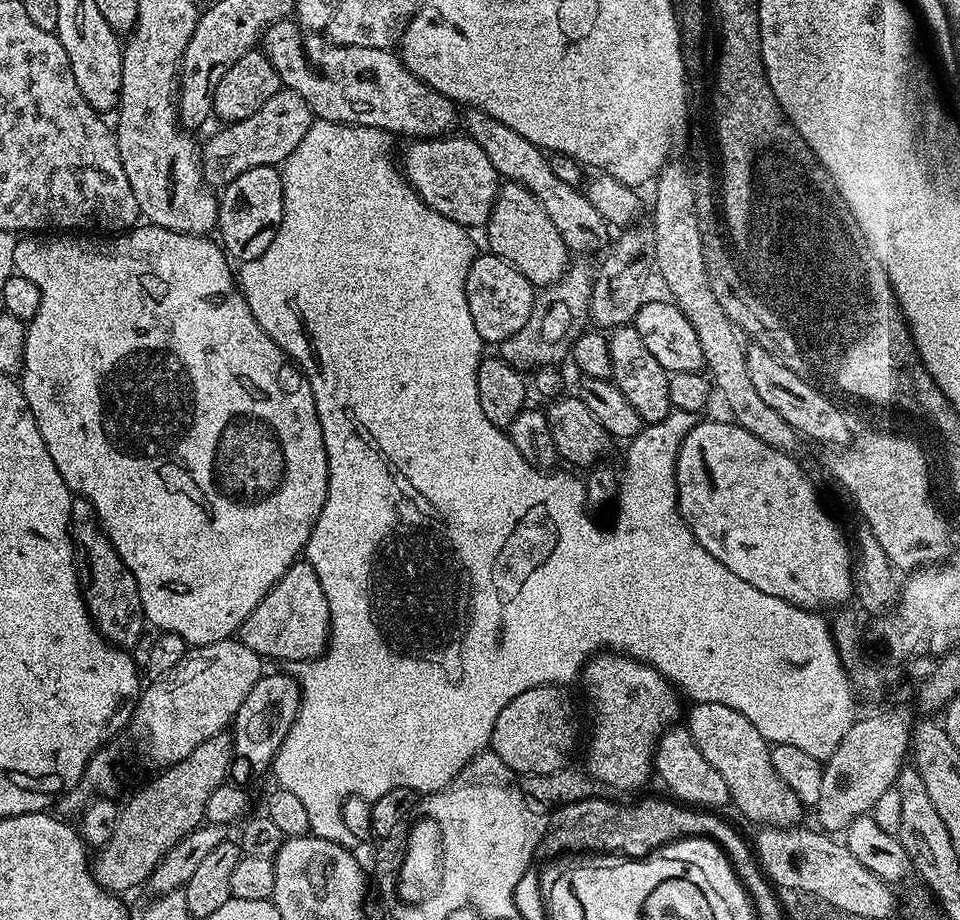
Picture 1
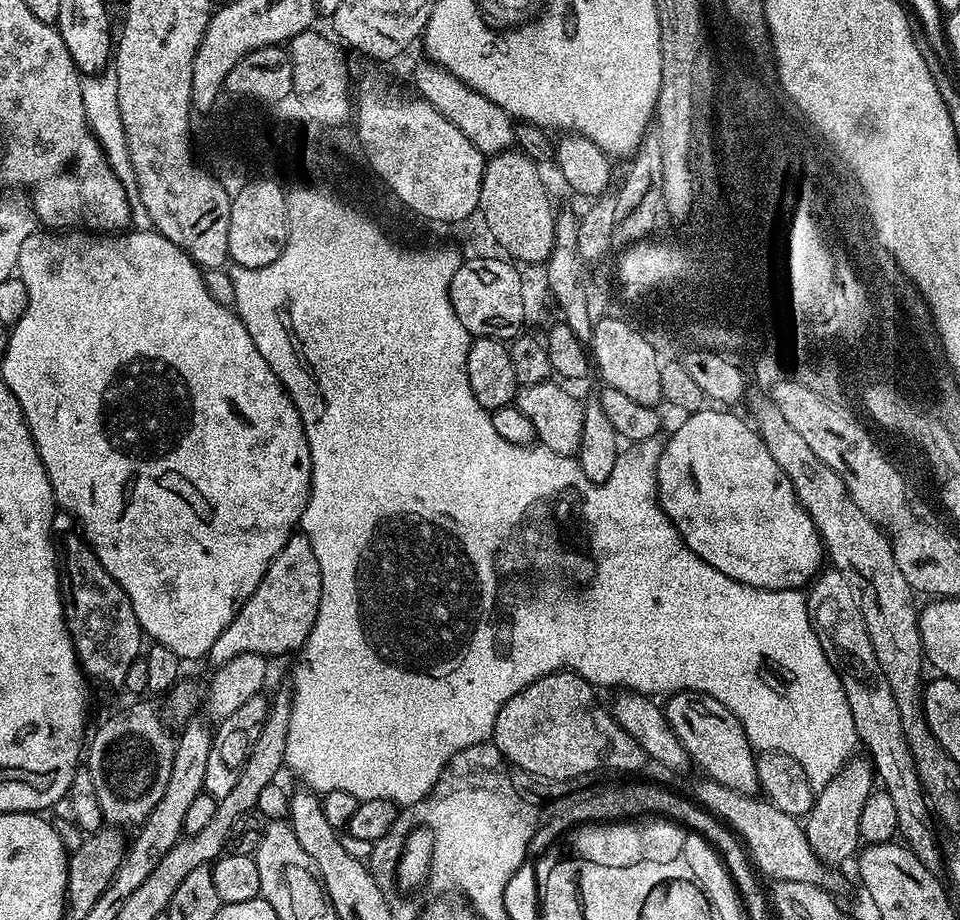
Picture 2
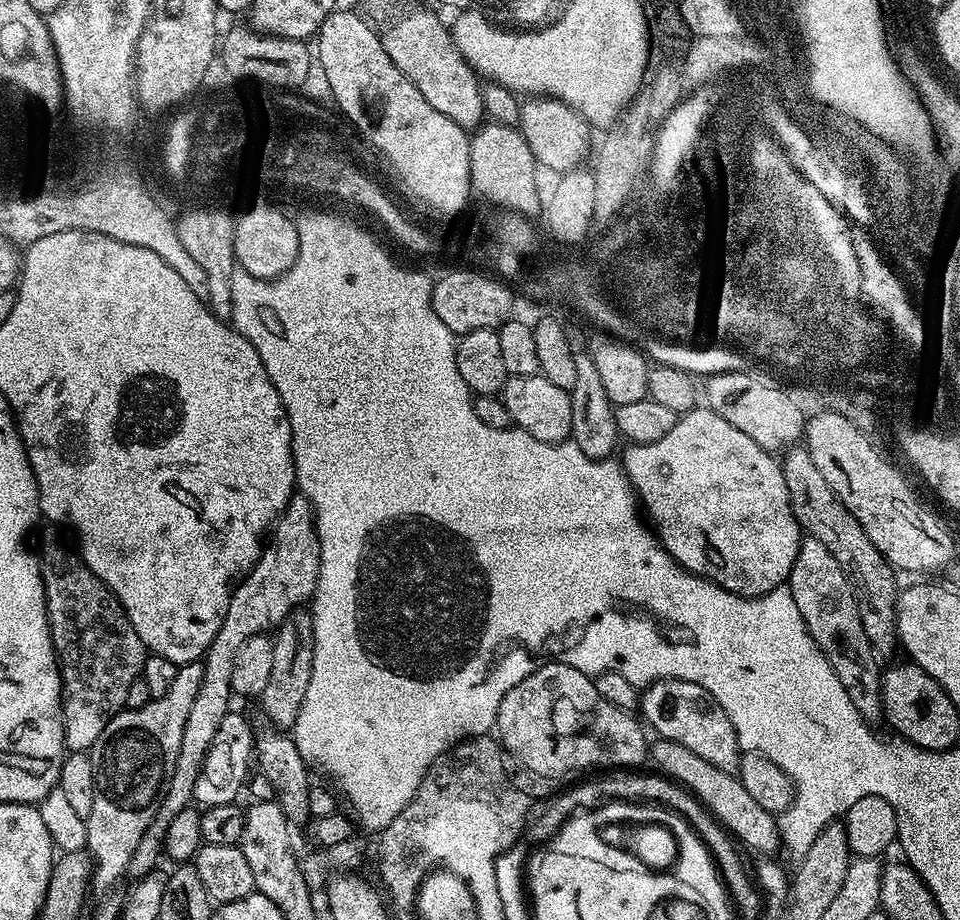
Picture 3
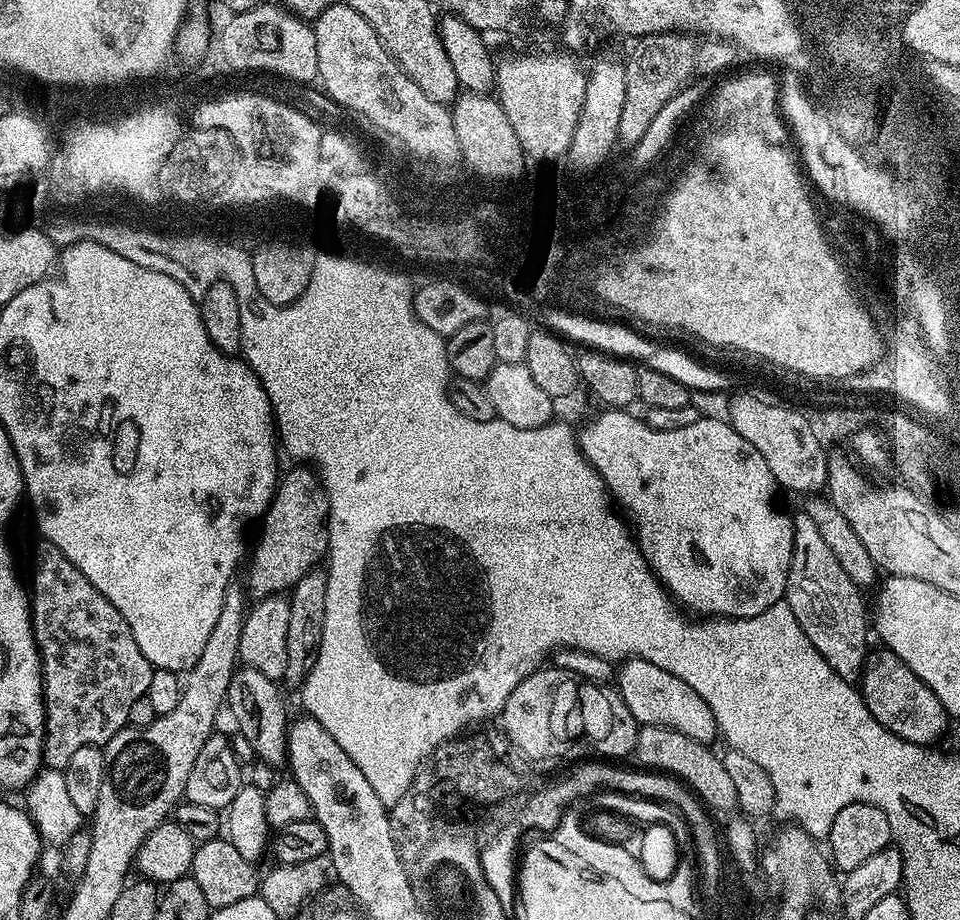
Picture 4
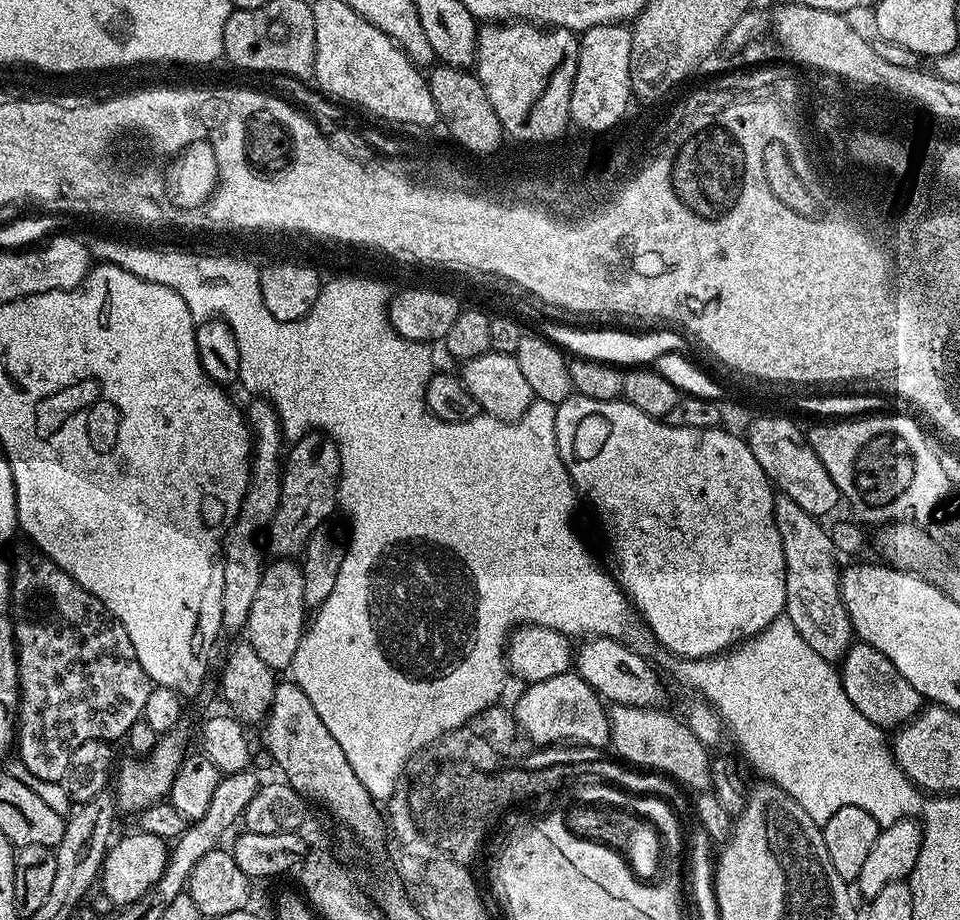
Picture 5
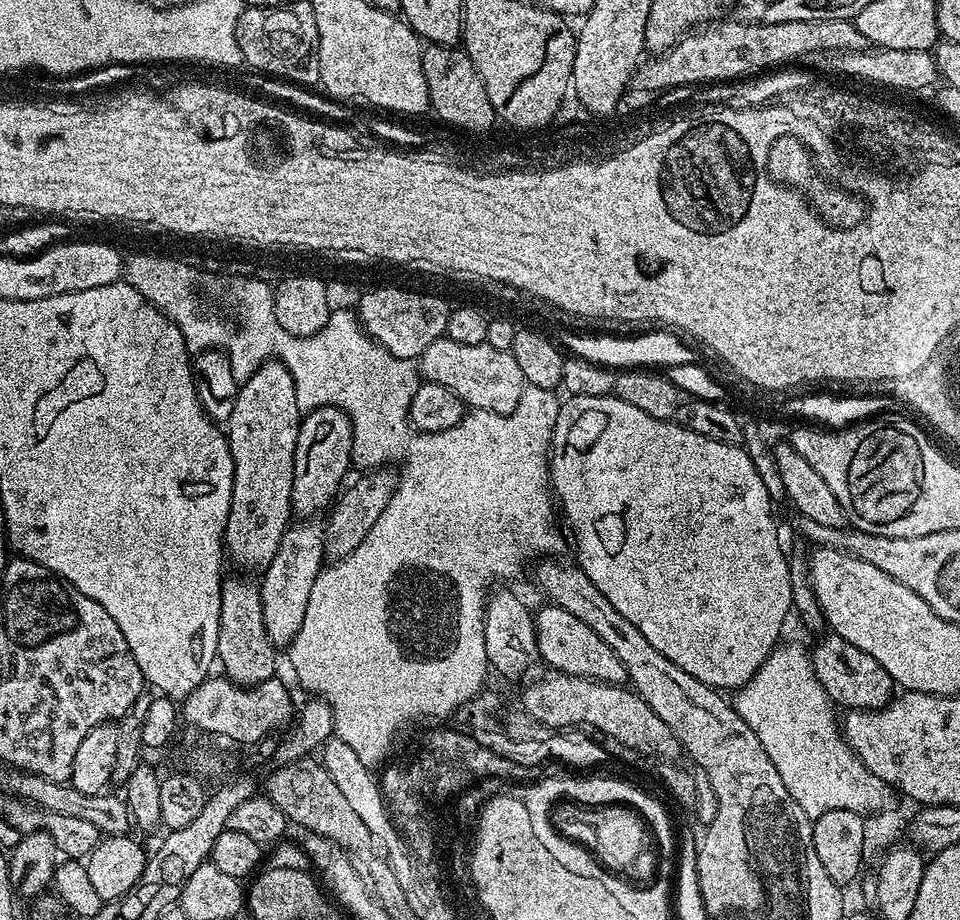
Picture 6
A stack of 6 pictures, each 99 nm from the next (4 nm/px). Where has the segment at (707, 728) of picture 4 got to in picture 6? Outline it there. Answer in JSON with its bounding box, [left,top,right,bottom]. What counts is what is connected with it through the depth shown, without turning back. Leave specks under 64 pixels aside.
[535,603,628,685]

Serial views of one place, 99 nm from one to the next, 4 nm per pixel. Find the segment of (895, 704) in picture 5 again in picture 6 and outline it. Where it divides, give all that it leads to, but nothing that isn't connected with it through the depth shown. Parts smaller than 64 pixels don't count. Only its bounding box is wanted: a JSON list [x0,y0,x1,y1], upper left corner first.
[810,634,894,710]

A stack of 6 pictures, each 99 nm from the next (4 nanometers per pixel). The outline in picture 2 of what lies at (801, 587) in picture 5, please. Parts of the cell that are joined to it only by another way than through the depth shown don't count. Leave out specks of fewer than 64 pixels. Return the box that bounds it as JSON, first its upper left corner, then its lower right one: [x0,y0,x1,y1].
[806,568,940,869]

